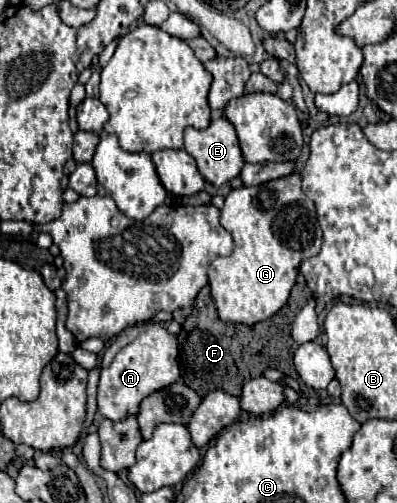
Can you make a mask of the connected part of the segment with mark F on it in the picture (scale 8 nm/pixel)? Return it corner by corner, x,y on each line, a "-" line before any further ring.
299,277
297,285
293,287
289,303
273,317
269,317
265,323
256,323
252,326
243,324
223,323
217,317
215,303
211,299
209,287
205,285
195,303
191,315
185,319
179,339
179,365
181,365
181,377
183,381
197,391
197,395
205,397
213,389
221,389
229,395
239,397
241,387
246,381
260,377
265,369
279,369
283,375
291,379
299,379
297,369
293,365
293,355
299,349
299,343
291,337
291,325
295,313
301,309
301,303
311,295
311,291
305,285
305,279

